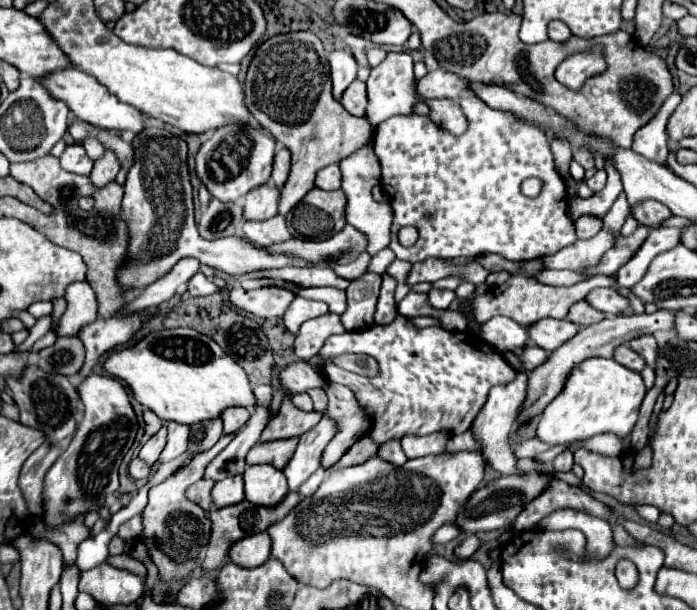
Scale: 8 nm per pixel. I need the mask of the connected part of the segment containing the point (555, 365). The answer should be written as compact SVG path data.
M656 310L654 314L620 314L614 318L604 318L592 326L584 326L574 338L570 338L566 344L562 344L558 350L550 352L548 360L534 368L528 374L528 394L518 414L518 424L532 422L538 414L544 412L544 408L562 392L564 382L574 366L578 366L582 360L592 356L612 358L614 348L618 348L624 342L630 342L632 338L638 338L642 334L654 334L656 330L674 330L674 310Z

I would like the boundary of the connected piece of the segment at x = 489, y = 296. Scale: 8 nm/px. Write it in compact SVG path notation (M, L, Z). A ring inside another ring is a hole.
M616 275L594 276L586 282L580 282L580 284L570 286L570 288L556 288L556 286L542 284L530 276L510 276L506 284L492 286L486 290L486 294L478 296L472 302L472 308L474 308L472 314L474 314L474 320L480 324L488 322L494 316L506 316L506 318L510 318L510 320L514 320L526 328L526 326L534 324L534 318L538 318L538 320L542 320L542 318L564 318L572 304L584 300L584 296L588 296L588 292L592 292L598 286L610 286L616 277Z

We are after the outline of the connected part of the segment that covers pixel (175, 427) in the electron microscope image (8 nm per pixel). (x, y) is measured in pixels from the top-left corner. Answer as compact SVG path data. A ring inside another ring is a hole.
M168 422L168 444L164 448L164 452L160 454L160 462L168 462L178 458L180 454L186 452L188 448L188 438L190 438L190 426L186 424L178 424L178 422Z

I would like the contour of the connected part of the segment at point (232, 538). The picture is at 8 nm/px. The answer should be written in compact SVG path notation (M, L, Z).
M290 492L278 506L274 508L264 508L264 506L256 506L256 504L250 504L250 502L240 502L240 504L234 504L234 506L226 506L226 508L218 508L218 510L212 510L210 518L212 518L212 534L210 534L210 540L208 540L208 548L206 548L206 558L202 560L202 570L204 572L216 572L222 568L222 564L230 562L228 558L228 550L234 542L250 536L250 534L256 534L256 532L266 532L272 524L276 524L278 520L282 520L284 516L290 514L292 508L296 508L300 502L300 494L296 492Z

